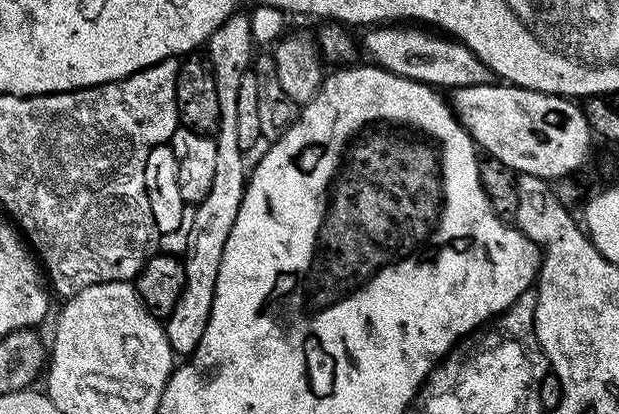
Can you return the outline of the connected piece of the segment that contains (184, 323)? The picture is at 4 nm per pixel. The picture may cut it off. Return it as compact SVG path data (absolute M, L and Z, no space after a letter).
M243 20L232 32L228 42L223 42L221 35L219 32L212 34L205 50L213 64L217 100L221 104L219 129L213 134L217 144L217 164L213 168L216 173L213 176L213 188L209 188L209 196L205 196L205 200L194 207L195 215L192 218L190 215L191 231L187 234L187 254L183 258L185 288L181 292L181 300L177 300L177 308L173 308L171 315L165 319L167 339L171 353L175 356L189 356L197 344L201 344L201 336L205 336L217 288L217 272L221 272L221 252L225 248L225 240L229 240L229 232L233 232L233 220L237 220L249 177L249 166L243 163L245 152L237 140L237 92L241 92L241 80L252 69L257 43L251 37L251 23L247 20Z

